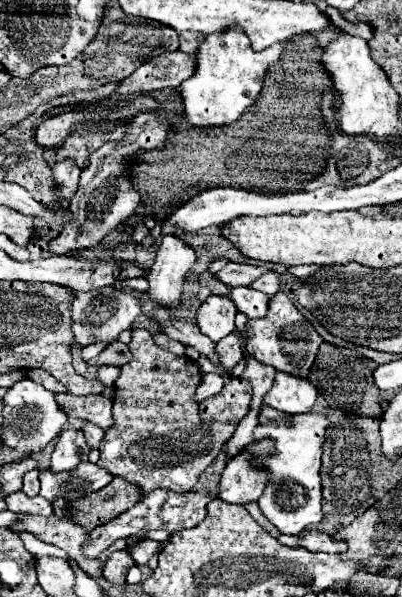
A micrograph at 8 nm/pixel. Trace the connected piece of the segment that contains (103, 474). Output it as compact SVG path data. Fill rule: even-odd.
M84 462L72 472L52 474L52 472L40 472L40 496L46 500L54 500L56 496L64 496L70 500L84 498L86 494L102 490L106 484L112 482L112 474L108 470L100 468L98 464Z

